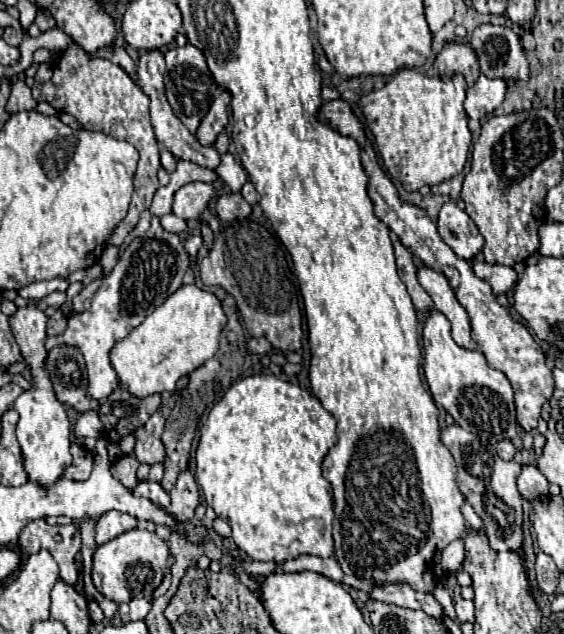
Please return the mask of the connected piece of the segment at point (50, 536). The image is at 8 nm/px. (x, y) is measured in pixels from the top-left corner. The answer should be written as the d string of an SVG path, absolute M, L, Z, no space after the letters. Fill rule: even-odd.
M36 519L34 523L30 523L30 525L24 527L22 537L20 537L20 547L26 553L32 551L32 549L36 549L36 553L38 553L42 547L46 551L50 551L50 555L54 557L54 561L60 567L60 579L64 583L68 583L68 585L76 585L76 581L78 581L78 569L76 569L74 557L80 551L80 529L74 523L70 523L70 525L54 525L52 527L44 519Z

